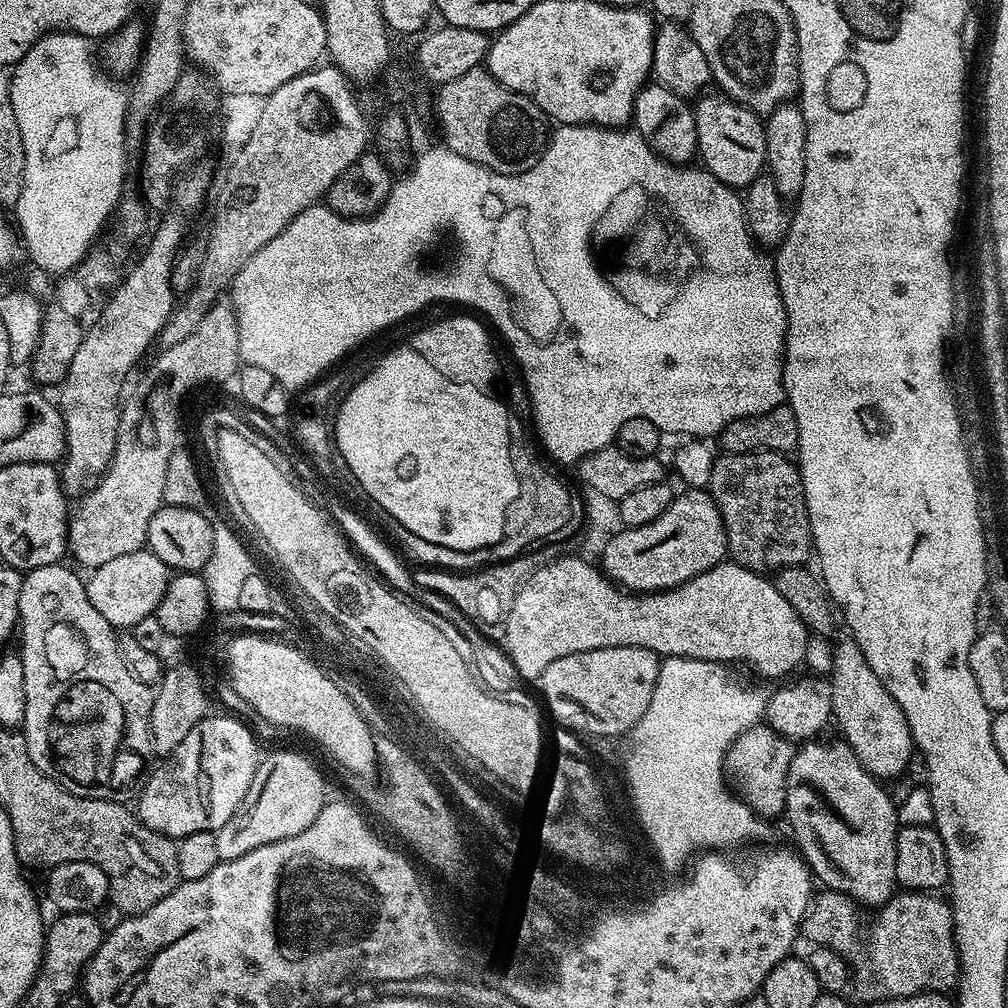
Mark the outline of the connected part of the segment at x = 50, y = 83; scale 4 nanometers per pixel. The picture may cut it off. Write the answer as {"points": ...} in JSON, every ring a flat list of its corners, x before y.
{"points":[[52,30,27,52,10,72,10,102,14,106,14,118,18,122,18,130,22,134,22,150,24,151,24,181,20,187,20,197,14,205,15,223,22,237,26,256,33,260,35,267,49,274,67,274,77,268,88,255,90,249,97,243,96,235,104,223,109,223,122,198,120,191,124,188,124,171,128,168,128,152,124,149,126,137,124,134,124,119,128,116,128,92,120,89,111,75,96,69,92,61,92,48,89,37,79,36,71,30]]}

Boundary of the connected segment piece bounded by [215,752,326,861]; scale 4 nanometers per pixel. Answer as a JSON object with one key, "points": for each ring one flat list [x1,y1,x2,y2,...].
{"points":[[270,753,257,763,254,782,250,782,250,790,246,790,246,798,242,798,238,810,230,814,230,822,215,832,218,858,220,861,242,858,242,854,250,854,250,850,258,850,258,846,302,834,302,830,318,818,324,803,324,780,302,753]]}

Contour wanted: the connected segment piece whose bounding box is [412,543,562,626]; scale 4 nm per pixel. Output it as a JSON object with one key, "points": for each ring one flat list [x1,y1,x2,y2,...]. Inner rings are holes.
{"points":[[559,543,544,544,541,552,513,556,511,560,501,560,500,563,481,567,479,570,433,570,428,566,420,566,412,572,415,587,420,590,437,592,453,603,462,614,477,625,496,624,507,617,512,608,514,598,520,593,520,587,527,582,529,576,549,560,561,555],[532,555,533,556,528,556],[440,571,440,572,436,572]]}

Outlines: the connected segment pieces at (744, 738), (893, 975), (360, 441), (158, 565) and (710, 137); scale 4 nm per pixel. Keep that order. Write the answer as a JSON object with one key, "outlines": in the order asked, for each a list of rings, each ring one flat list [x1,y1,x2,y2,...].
{"outlines":[[[764,722,748,728,728,747,728,755,724,757,727,775,731,783,732,780,736,783,735,791,745,804,752,807,757,816,767,818,784,812,784,787,788,784,788,771,793,755,793,741]],[[820,890,813,895,812,900,808,903,808,909,804,915,804,921,800,924,800,931,803,939,809,940,809,945,819,946,821,948,829,948,838,954,842,954,842,958,848,964,851,979,856,984,856,996,864,1004,876,1004,886,1000,900,1000,903,996,916,996,919,992,942,992,951,993,955,989,960,979,960,956,956,952,956,933,952,930,952,910,947,899,939,900,939,895,931,892,918,892,915,890,900,890,890,897,888,903,880,905,875,909,873,918,869,924,864,924,864,920,860,917,862,913,861,905,850,899,846,894,841,892,833,892,831,890]],[[381,355,339,403,345,425,356,424,358,431,376,436,349,431,340,443,342,454,354,469,358,488,368,488,388,512,396,512,412,532,420,532,428,540,440,540,440,544,452,544,452,548,476,548,476,544,488,544,488,540,500,536,504,504,508,504,516,484,508,464,509,433,503,430,503,399,485,402,484,396,470,394,468,388,442,386,441,380,430,378,414,362,396,366]],[[143,548,106,562,105,565,93,569,89,576,91,577,87,577,85,588,95,610,110,622,113,629,128,630,145,616,155,613,158,602,171,580,172,572,157,555]],[[704,94,695,101,698,156,703,167,718,182,733,190,746,190,766,168,766,134,764,120,746,106,723,94]]]}

